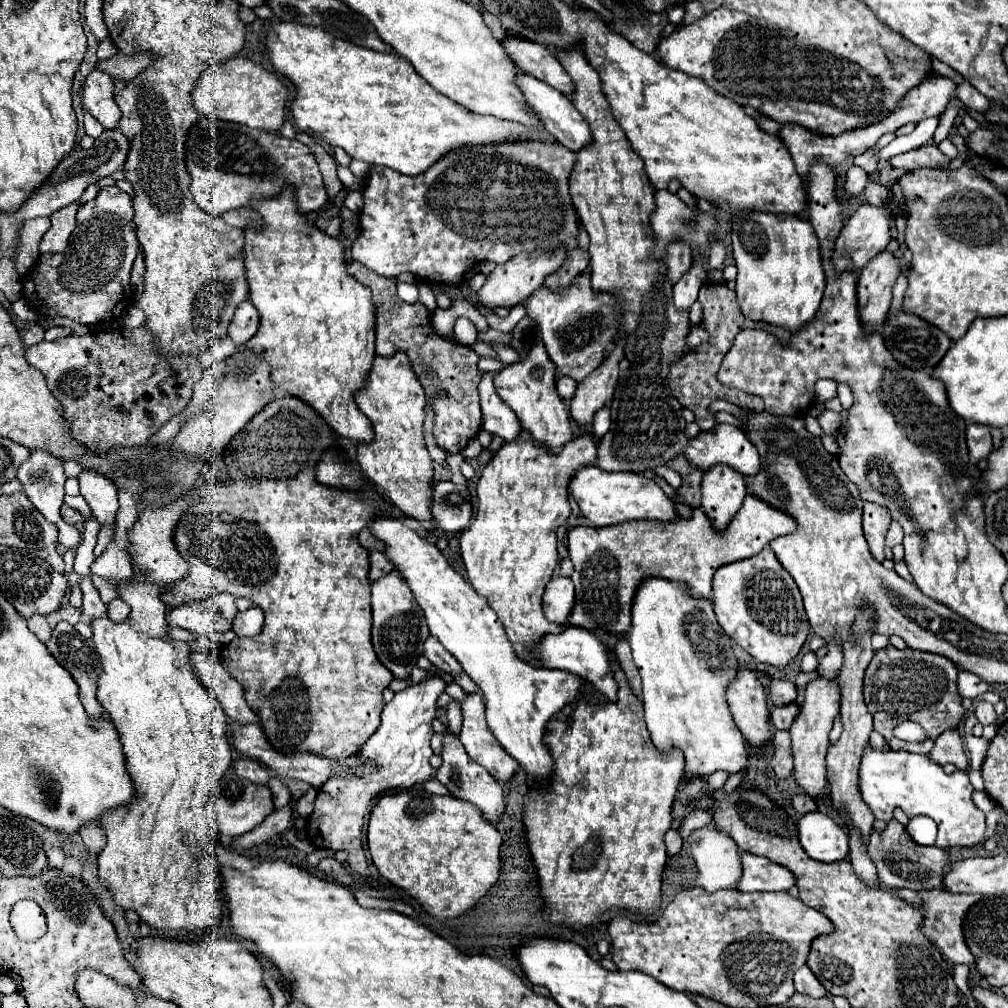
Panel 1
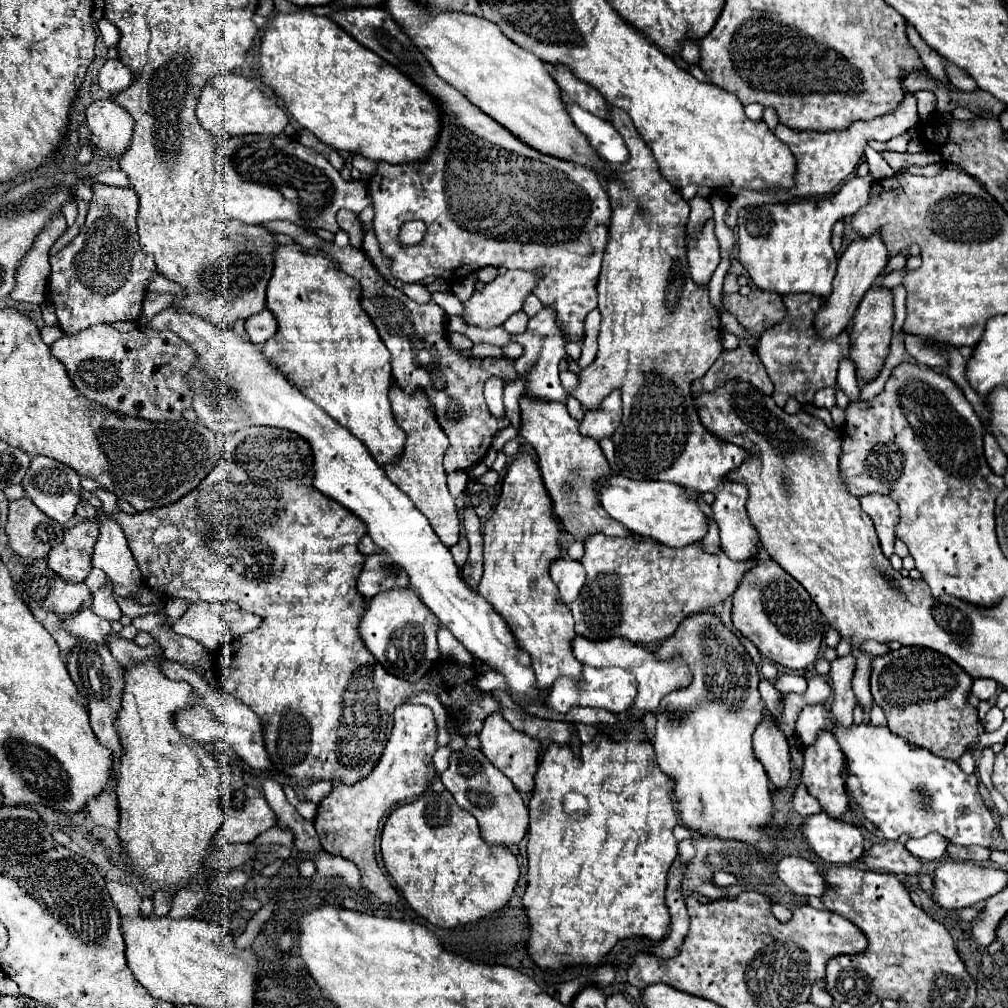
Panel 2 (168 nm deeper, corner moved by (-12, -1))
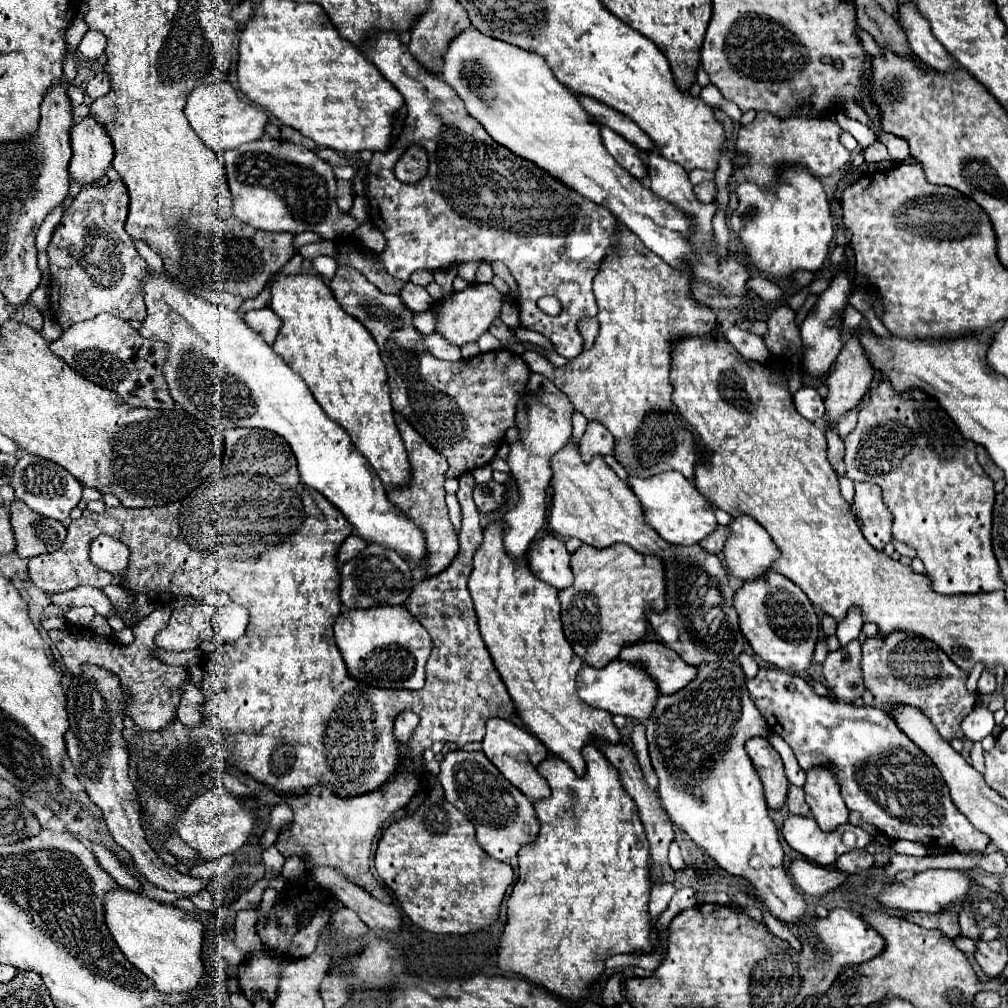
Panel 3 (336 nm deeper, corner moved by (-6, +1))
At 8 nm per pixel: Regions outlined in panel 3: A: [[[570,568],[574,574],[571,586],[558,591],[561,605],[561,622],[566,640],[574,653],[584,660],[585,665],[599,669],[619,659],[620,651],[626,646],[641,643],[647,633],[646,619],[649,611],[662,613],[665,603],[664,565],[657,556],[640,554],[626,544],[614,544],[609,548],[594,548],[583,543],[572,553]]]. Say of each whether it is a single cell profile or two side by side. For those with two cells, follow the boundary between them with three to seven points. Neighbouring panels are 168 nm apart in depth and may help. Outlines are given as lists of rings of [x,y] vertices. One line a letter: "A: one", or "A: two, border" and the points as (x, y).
A: one

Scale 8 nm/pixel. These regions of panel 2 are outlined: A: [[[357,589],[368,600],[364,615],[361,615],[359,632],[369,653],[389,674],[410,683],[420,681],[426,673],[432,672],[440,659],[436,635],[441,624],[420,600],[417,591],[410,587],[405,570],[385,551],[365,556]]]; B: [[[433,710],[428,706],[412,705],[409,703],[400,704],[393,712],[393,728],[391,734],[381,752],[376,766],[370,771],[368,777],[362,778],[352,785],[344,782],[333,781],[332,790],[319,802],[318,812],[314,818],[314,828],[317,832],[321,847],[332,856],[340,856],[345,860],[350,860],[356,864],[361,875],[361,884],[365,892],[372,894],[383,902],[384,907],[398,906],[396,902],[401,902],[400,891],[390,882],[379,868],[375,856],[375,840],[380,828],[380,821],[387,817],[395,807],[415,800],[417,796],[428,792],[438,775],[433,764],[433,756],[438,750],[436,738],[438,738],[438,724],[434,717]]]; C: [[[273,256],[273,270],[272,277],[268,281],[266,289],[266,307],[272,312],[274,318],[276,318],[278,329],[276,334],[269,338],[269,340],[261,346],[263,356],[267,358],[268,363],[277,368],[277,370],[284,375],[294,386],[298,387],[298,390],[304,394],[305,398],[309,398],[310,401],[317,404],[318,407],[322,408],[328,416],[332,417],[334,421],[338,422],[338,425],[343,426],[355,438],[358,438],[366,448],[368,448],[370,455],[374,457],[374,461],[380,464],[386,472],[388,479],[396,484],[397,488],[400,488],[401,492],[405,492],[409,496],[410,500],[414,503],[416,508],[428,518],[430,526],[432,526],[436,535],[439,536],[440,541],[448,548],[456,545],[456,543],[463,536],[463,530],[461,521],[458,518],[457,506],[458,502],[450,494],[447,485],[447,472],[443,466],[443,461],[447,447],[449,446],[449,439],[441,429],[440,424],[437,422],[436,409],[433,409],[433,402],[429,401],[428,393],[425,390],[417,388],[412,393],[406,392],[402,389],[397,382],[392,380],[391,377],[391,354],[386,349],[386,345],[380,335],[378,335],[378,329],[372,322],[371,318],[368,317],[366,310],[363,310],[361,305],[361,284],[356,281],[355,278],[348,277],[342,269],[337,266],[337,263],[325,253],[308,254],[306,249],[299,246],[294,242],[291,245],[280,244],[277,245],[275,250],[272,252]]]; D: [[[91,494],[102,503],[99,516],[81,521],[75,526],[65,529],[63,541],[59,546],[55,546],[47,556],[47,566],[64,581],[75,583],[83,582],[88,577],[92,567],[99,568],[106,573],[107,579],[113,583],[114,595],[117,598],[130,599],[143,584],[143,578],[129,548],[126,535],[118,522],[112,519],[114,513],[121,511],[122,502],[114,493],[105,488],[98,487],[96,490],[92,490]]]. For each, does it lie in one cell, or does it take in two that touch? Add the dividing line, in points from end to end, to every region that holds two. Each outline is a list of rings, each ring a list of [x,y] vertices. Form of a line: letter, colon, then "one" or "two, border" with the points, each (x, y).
A: two, border (409, 586), (397, 586), (386, 589), (368, 600)
B: one
C: two, border (392, 380), (388, 403), (395, 423), (404, 432), (404, 442), (396, 458), (381, 465)
D: two, border (98, 516), (98, 535), (94, 540), (90, 561), (92, 566)

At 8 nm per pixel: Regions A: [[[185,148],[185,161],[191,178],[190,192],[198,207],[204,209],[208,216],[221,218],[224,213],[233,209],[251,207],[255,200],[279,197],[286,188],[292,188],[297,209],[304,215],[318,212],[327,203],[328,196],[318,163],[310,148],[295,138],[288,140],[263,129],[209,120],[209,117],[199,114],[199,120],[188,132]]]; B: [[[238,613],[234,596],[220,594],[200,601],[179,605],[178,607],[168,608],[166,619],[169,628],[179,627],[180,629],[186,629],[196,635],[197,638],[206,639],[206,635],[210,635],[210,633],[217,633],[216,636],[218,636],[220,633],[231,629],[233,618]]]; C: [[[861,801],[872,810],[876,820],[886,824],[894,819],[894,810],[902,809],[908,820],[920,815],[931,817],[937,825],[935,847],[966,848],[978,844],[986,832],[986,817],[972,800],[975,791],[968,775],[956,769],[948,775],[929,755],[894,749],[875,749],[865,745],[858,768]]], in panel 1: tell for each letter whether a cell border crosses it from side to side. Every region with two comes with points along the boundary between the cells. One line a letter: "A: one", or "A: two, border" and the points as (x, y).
A: one
B: one
C: one

